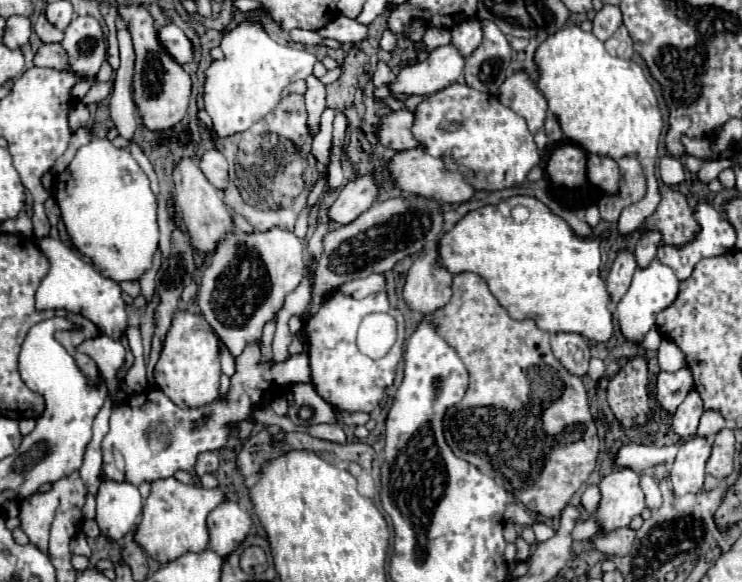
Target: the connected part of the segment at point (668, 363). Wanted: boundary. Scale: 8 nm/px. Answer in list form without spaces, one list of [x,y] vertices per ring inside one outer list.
[[[663,339],[661,347],[657,351],[659,351],[661,371],[679,371],[681,367],[685,367],[685,355],[681,353],[681,349],[675,343]]]

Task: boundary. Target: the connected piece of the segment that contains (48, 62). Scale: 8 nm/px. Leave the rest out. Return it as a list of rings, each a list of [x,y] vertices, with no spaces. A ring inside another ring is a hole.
[[[43,43],[37,53],[33,63],[37,67],[53,67],[53,69],[65,69],[67,67],[67,55],[59,43]]]

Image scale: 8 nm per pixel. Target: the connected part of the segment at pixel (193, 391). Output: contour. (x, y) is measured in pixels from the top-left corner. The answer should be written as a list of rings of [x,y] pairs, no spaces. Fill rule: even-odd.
[[[177,311],[155,367],[155,381],[159,389],[179,407],[201,407],[219,397],[219,377],[219,337],[211,331],[211,325],[203,319],[203,315]]]

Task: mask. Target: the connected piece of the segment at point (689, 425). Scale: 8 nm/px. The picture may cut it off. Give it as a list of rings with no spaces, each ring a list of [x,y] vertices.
[[[691,391],[685,401],[677,407],[675,415],[673,415],[673,431],[683,437],[683,439],[689,439],[695,431],[697,431],[697,425],[699,425],[699,419],[703,415],[703,401],[699,397],[697,391]]]

